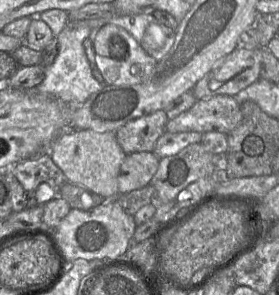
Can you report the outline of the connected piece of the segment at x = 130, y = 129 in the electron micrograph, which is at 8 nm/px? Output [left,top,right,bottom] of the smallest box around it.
[116,110,168,155]

